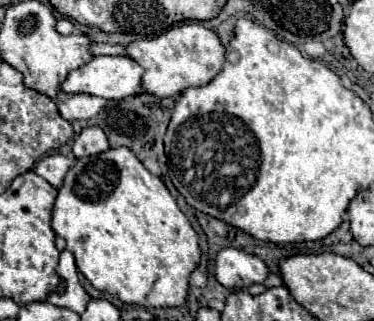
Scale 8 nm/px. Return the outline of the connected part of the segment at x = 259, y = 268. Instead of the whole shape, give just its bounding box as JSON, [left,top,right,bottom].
[215,247,269,289]

